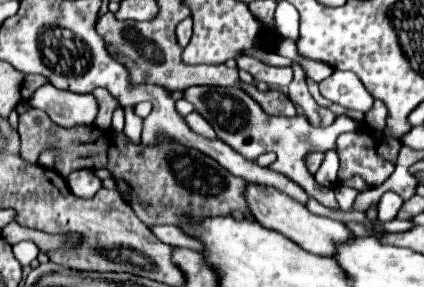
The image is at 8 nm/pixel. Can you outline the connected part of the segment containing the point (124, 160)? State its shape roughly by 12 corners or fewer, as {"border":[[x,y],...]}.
{"border":[[19,116],[21,156],[105,168],[147,226],[241,210],[245,182],[163,136]]}

